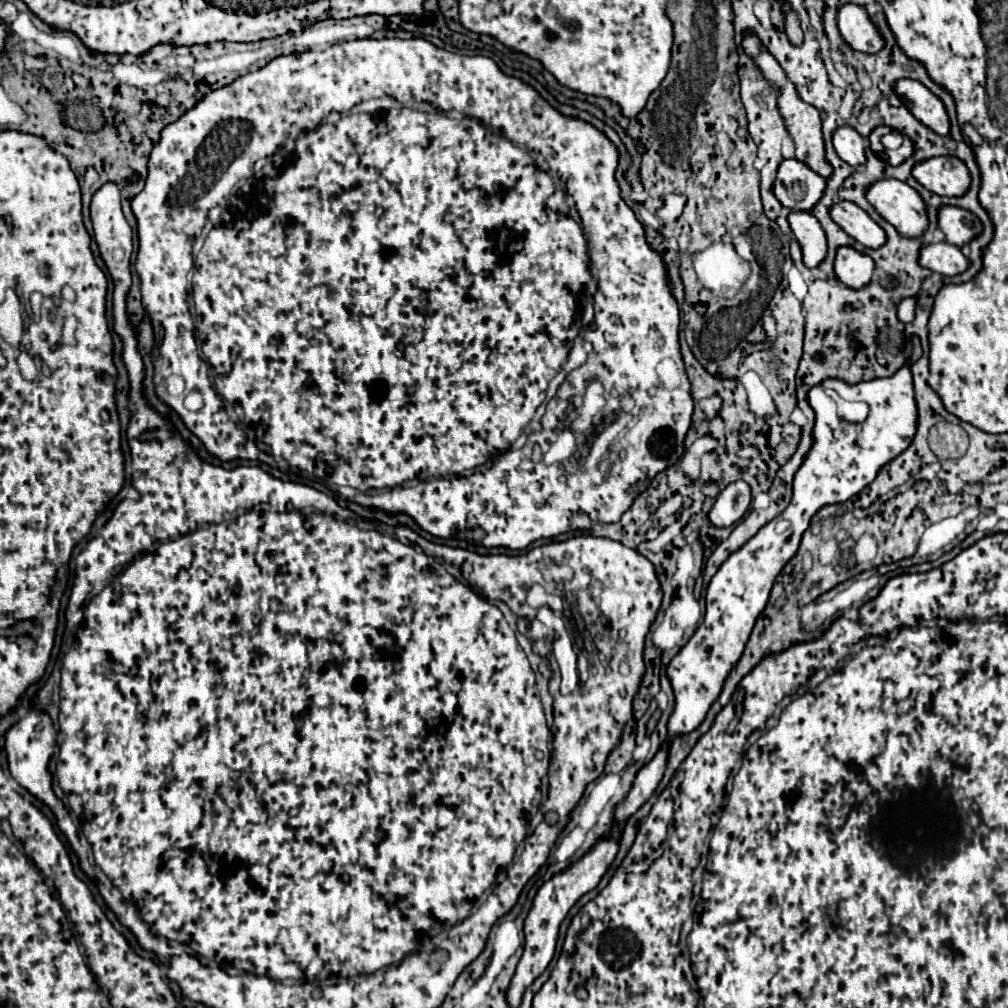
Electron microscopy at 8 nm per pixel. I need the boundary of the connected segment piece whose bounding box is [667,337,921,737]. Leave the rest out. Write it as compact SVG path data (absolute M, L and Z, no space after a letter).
M913 337L911 343L909 363L891 377L861 381L857 385L847 385L839 379L827 381L827 387L837 391L839 397L847 397L849 401L867 401L867 405L871 405L871 417L867 417L863 425L839 425L839 417L835 417L835 401L825 393L825 389L817 385L809 391L809 403L815 411L815 443L795 475L789 507L761 527L753 539L749 539L719 567L707 587L707 613L703 623L667 665L667 675L675 693L675 709L667 723L671 737L691 733L699 727L711 703L719 697L723 681L739 661L751 629L767 605L775 577L797 553L801 535L809 527L813 513L829 503L843 503L857 495L875 479L883 465L893 461L911 445L917 431L917 405L909 367L921 355L919 337Z

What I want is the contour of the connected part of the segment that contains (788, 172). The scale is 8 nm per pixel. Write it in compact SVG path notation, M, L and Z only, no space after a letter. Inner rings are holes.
M797 159L783 161L775 179L775 197L793 211L811 211L823 197L827 181Z

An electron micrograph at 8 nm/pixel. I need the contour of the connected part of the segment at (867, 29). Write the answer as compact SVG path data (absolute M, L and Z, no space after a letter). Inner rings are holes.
M843 5L837 13L837 25L843 39L863 53L879 53L885 45L881 29L873 23L871 15L859 5Z

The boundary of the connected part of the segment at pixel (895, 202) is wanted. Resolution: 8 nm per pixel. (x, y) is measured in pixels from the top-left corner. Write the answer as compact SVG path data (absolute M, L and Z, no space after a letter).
M899 179L875 181L867 191L867 199L901 237L921 237L927 231L929 217L925 201L907 183Z

